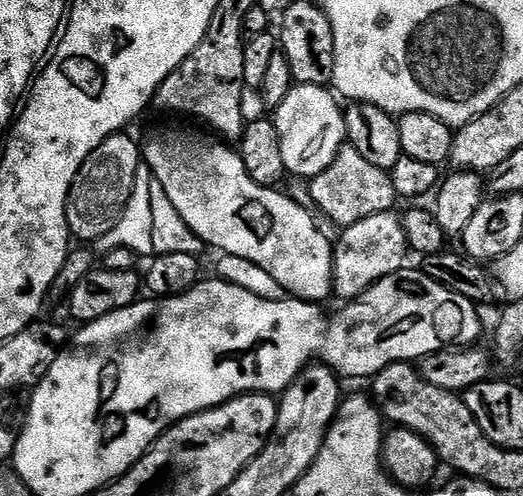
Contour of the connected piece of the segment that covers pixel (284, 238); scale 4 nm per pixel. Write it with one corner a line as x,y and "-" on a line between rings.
166,132
144,144
144,164
149,168
151,177
164,186
176,213
203,245
223,248
226,251
223,253
235,261
247,260
255,264
259,273
267,277
270,275
286,291
283,293
295,300
325,301
325,296
329,297
334,287
334,249
332,240
318,229
317,222
310,217
311,209
300,207
289,194
277,187
265,188
252,182
237,151
225,143
217,143
213,144
206,136
193,136
190,132

